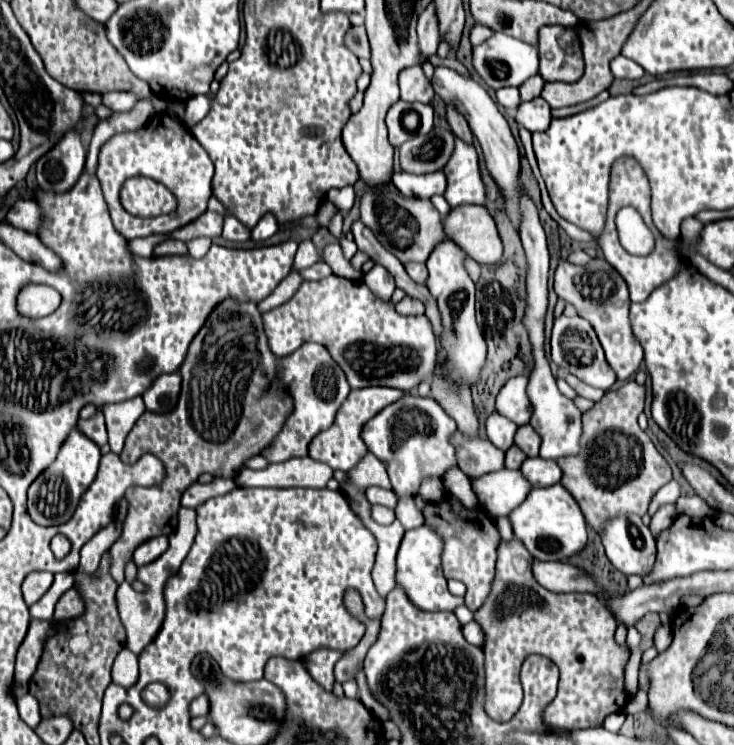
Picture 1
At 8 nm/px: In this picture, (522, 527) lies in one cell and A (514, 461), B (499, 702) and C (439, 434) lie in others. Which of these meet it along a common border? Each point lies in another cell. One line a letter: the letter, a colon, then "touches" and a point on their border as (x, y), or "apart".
A: apart
B: touches (524, 547)
C: apart

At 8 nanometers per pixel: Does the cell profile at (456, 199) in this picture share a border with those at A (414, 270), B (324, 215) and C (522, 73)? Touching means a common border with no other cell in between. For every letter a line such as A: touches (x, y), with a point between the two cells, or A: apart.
A: apart
B: apart
C: apart

